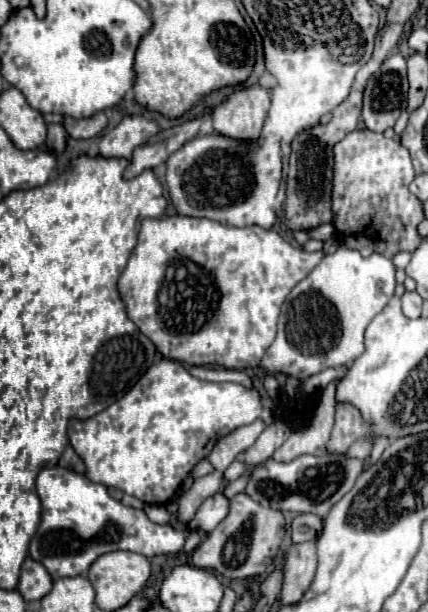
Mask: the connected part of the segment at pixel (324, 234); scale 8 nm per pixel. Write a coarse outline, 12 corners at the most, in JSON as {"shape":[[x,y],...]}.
{"shape":[[321,224],[307,230],[309,238],[329,240],[333,238],[333,224]]}

